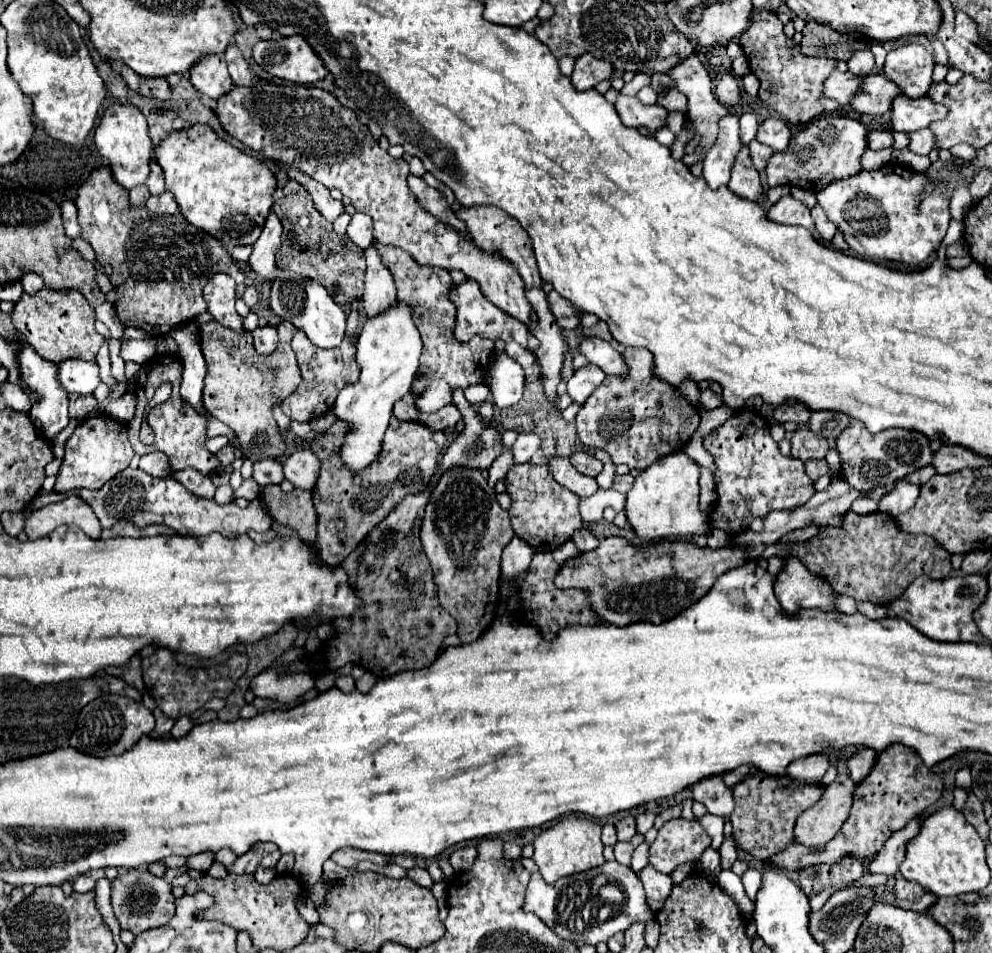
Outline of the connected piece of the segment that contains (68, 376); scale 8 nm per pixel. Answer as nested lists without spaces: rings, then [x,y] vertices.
[[[78,359],[62,361],[60,369],[58,369],[58,377],[60,377],[60,383],[70,393],[78,393],[78,395],[94,393],[94,389],[102,383],[100,369],[94,361],[92,363],[90,361],[78,361]]]

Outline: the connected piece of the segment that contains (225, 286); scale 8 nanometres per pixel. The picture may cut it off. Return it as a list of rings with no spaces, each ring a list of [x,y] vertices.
[[[214,273],[208,277],[208,283],[204,285],[202,295],[206,297],[208,313],[212,313],[212,317],[220,325],[228,329],[238,329],[238,333],[246,333],[244,319],[234,309],[234,301],[236,301],[234,289],[236,289],[236,283],[230,275]]]

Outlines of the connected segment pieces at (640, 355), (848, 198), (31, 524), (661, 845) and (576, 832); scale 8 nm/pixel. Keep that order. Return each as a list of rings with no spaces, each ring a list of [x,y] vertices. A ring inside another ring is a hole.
[[[624,349],[622,355],[626,355],[626,365],[630,365],[630,373],[626,377],[608,375],[602,385],[580,407],[576,415],[576,427],[578,437],[586,447],[604,449],[616,465],[626,463],[630,469],[644,471],[656,459],[684,449],[684,445],[700,423],[700,415],[672,385],[666,385],[666,381],[658,381],[658,377],[650,373],[650,365],[654,365],[654,359],[650,357],[650,353],[646,353],[646,349]]]
[[[888,163],[878,171],[862,171],[858,177],[850,177],[850,181],[834,181],[816,195],[818,205],[826,211],[828,219],[842,231],[844,241],[864,259],[876,261],[894,261],[906,267],[920,267],[930,255],[936,253],[942,243],[948,223],[950,223],[950,199],[946,197],[946,189],[934,185],[930,193],[926,193],[926,173],[910,171],[904,165]]]
[[[70,495],[64,501],[32,511],[26,519],[24,531],[28,539],[40,539],[60,525],[78,525],[92,539],[98,539],[102,531],[100,521],[78,495]]]
[[[670,819],[650,845],[650,865],[658,871],[674,871],[686,861],[698,861],[710,843],[712,839],[696,819]]]
[[[564,817],[562,821],[558,821],[556,825],[552,825],[550,829],[542,831],[536,839],[534,839],[534,863],[538,865],[542,877],[546,883],[554,883],[566,875],[574,875],[574,873],[582,873],[586,869],[598,867],[604,863],[602,857],[602,841],[600,841],[600,831],[602,827],[590,819],[584,817]]]

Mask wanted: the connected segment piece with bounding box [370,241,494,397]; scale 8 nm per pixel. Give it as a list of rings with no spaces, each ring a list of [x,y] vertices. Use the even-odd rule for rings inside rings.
[[[372,241],[370,246],[372,249],[378,249],[382,263],[386,263],[390,273],[394,275],[398,301],[406,303],[412,309],[414,325],[418,327],[424,343],[420,369],[416,375],[416,383],[412,387],[414,397],[420,397],[422,391],[428,387],[428,381],[436,381],[436,379],[444,379],[452,389],[458,389],[458,387],[466,389],[470,385],[484,383],[486,365],[490,365],[494,343],[486,337],[472,337],[470,343],[462,343],[454,337],[456,309],[454,309],[454,301],[450,301],[450,287],[454,287],[450,273],[440,267],[418,265],[414,257],[410,257],[404,249],[398,249],[394,245],[378,245],[378,241]]]

